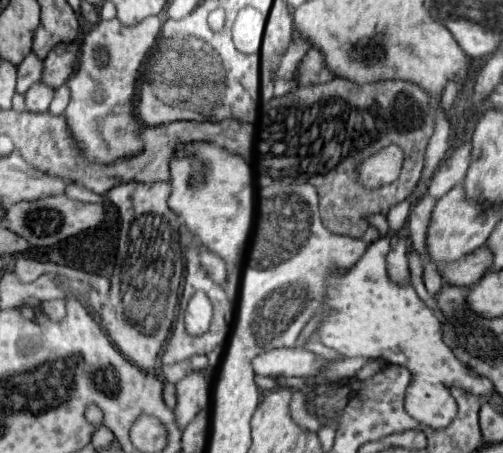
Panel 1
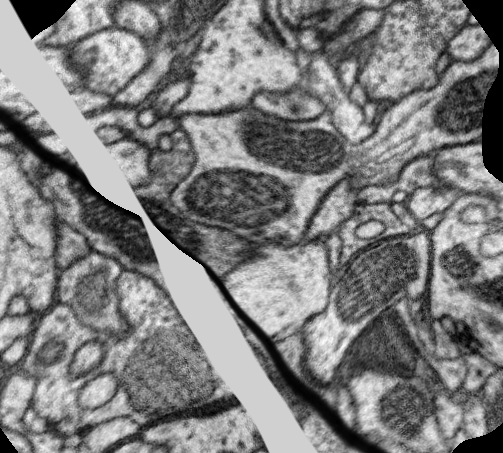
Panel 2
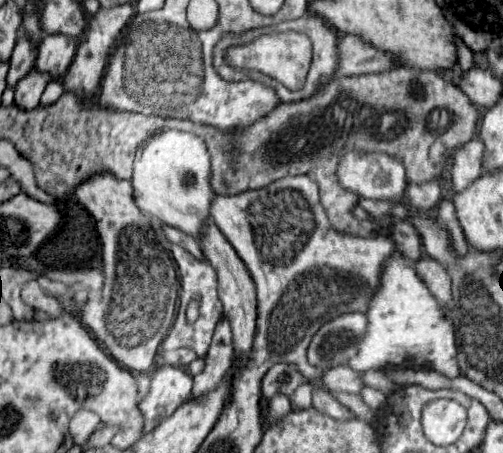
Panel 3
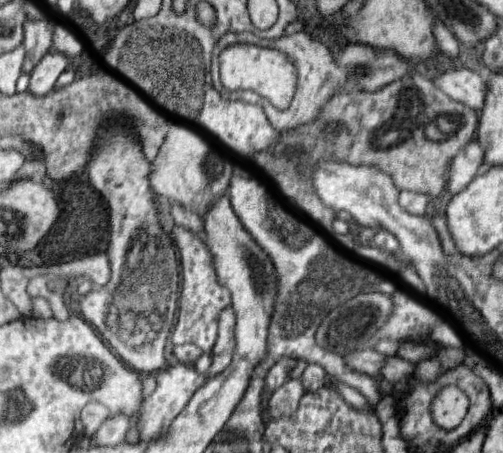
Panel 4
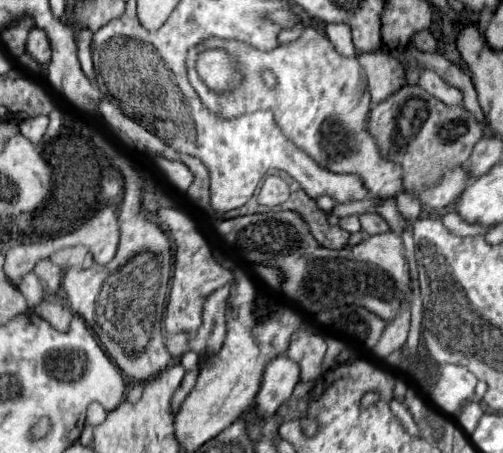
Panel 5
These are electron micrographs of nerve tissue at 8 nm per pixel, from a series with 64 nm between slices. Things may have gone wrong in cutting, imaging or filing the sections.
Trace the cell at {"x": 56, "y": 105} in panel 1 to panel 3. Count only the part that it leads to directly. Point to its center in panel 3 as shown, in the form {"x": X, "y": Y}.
{"x": 54, "y": 91}

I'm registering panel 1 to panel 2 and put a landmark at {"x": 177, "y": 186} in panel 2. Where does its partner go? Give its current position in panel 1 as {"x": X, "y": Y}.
{"x": 319, "y": 198}

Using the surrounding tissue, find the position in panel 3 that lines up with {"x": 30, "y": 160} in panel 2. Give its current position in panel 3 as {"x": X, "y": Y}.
{"x": 428, "y": 87}

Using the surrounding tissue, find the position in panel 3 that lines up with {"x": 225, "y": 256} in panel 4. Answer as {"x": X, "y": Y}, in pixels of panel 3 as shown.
{"x": 217, "y": 269}

